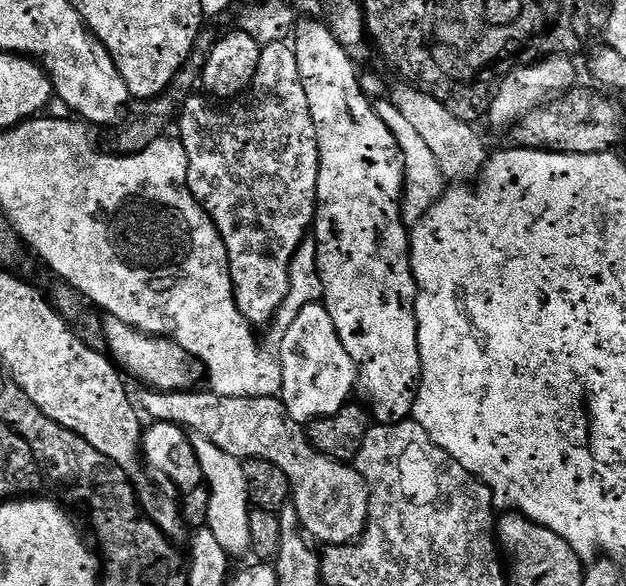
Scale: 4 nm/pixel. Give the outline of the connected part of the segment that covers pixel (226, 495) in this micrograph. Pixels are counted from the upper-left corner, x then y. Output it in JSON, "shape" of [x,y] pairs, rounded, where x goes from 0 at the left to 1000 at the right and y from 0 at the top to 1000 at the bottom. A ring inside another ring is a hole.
{"shape":[[[307,744],[305,753],[310,775],[316,782],[319,811],[334,843],[334,881],[329,899],[348,918],[355,939],[364,942],[366,951],[377,952],[388,942],[395,944],[403,933],[396,882],[399,862],[390,794],[380,782],[361,775],[361,768],[348,768],[342,754],[329,754],[329,747]]]}

